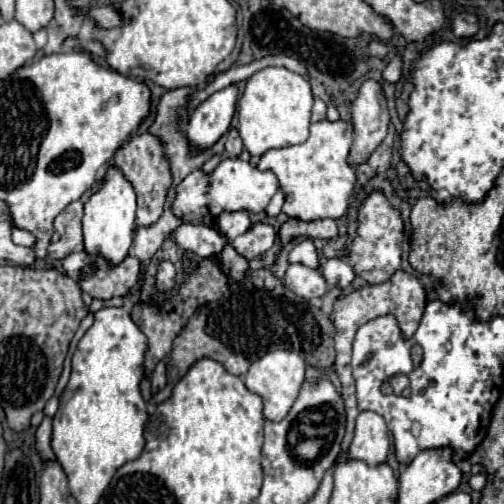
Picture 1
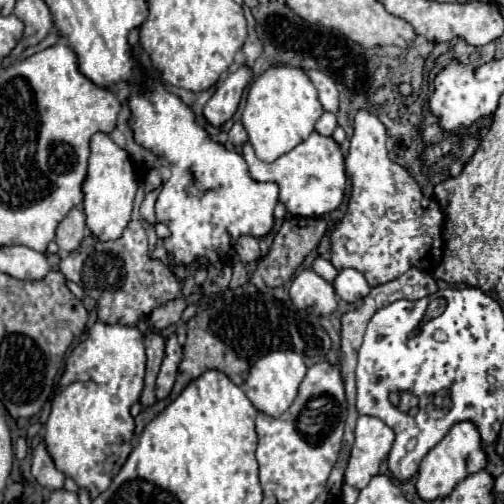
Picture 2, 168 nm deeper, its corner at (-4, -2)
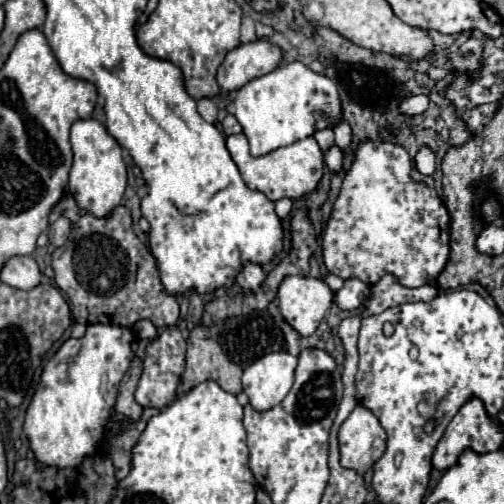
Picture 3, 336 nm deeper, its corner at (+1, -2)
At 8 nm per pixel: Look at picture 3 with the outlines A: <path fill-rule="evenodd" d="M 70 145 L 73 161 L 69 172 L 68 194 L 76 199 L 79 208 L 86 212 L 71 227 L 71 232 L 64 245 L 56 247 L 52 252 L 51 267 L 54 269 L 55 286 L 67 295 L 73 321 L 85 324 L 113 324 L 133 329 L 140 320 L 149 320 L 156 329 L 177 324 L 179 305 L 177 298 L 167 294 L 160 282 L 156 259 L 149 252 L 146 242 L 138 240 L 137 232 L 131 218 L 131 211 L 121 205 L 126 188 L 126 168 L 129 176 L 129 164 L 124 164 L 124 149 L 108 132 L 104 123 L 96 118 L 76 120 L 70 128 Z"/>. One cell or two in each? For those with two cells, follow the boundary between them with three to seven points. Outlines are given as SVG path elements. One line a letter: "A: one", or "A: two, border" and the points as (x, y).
A: two, border (120, 205), (103, 217), (99, 217), (89, 211), (86, 212)

